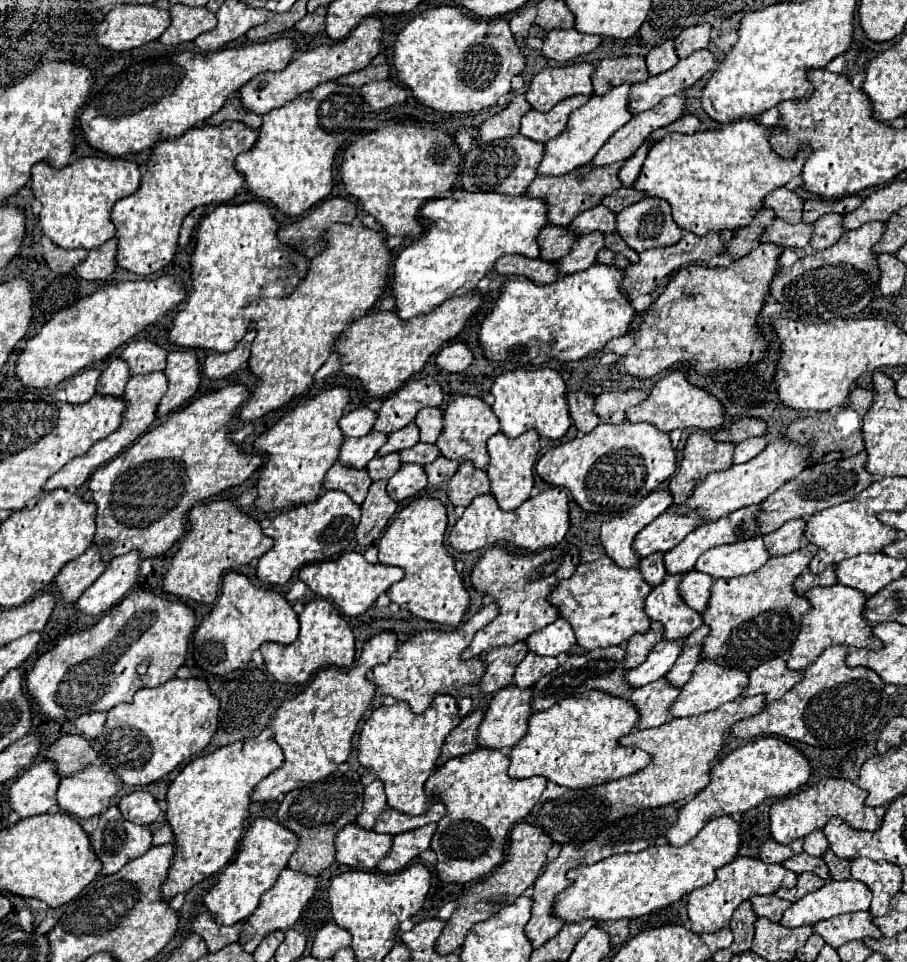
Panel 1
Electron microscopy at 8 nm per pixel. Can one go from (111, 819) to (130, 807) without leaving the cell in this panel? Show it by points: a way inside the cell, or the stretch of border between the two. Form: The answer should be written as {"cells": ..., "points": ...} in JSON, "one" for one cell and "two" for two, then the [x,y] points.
{"cells":"two","points":[[117,806],[126,820],[140,826],[152,828]]}

